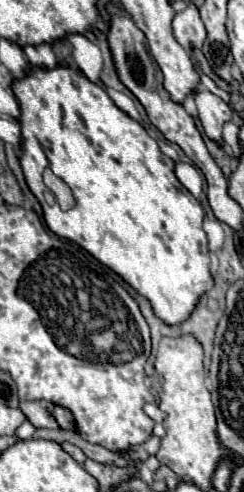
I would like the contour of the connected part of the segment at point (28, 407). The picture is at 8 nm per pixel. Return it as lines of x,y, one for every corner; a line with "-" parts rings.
19,401
21,411
35,427
49,427
57,429
57,421
53,419
53,403
49,401

